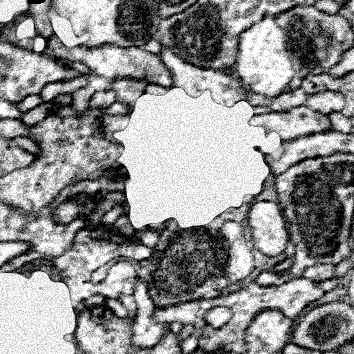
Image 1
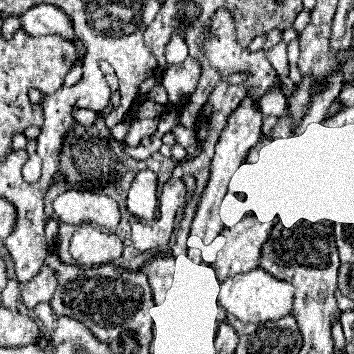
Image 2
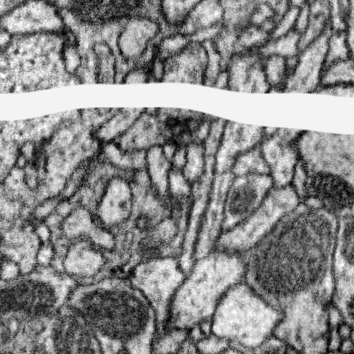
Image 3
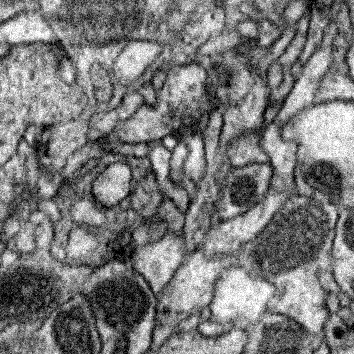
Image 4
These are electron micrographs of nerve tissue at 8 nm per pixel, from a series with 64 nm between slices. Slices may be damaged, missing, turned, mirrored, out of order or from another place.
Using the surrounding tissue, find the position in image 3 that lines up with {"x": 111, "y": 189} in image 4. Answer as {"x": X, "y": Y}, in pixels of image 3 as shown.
{"x": 110, "y": 211}

